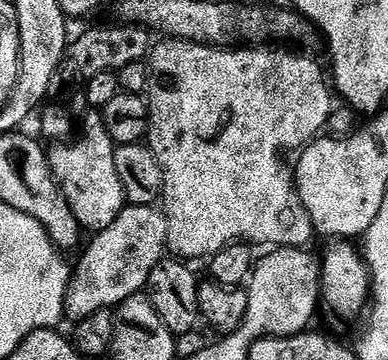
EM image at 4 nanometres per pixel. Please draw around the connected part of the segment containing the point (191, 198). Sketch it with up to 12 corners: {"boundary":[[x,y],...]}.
{"boundary":[[162,39],[166,244],[301,249],[332,89],[286,49]]}

